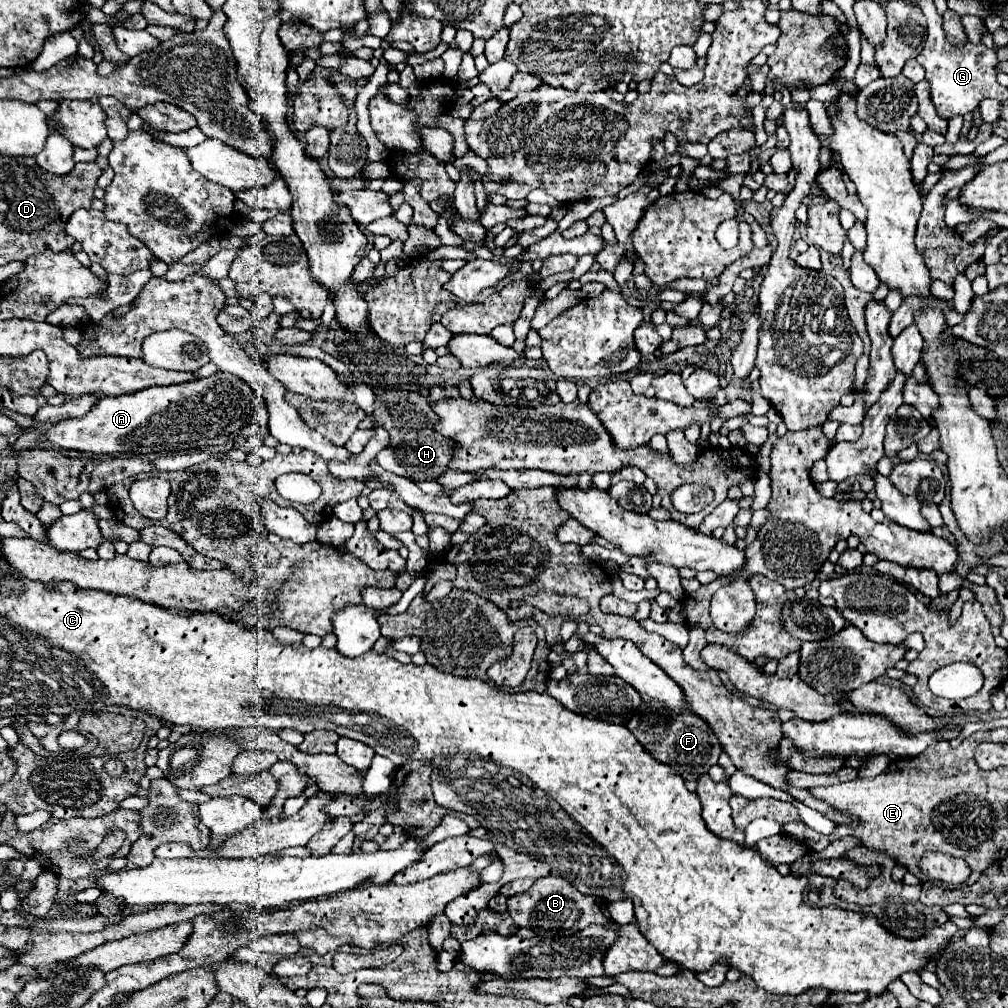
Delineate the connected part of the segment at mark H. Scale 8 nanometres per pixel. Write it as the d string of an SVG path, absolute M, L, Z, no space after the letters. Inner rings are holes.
M367 385L367 387L375 395L371 419L377 425L385 425L389 441L393 441L389 449L377 453L375 457L377 463L383 469L409 477L413 481L435 481L437 477L447 473L449 461L453 461L455 443L449 441L449 437L445 439L445 435L435 431L437 415L433 413L429 397L421 395L417 389L387 389L379 385Z

